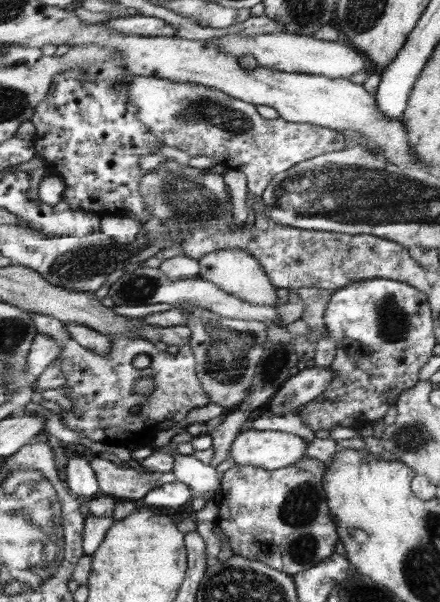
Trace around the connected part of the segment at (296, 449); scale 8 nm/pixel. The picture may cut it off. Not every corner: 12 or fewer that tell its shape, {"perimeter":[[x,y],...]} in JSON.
{"perimeter":[[251,428],[235,437],[236,465],[277,470],[302,459],[299,435]]}

